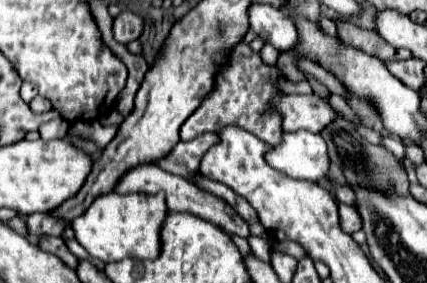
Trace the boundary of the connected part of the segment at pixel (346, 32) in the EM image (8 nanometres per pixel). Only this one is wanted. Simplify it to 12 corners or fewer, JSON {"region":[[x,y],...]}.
{"region":[[335,19],[337,35],[383,61],[405,61],[407,49],[391,47],[375,31]]}

